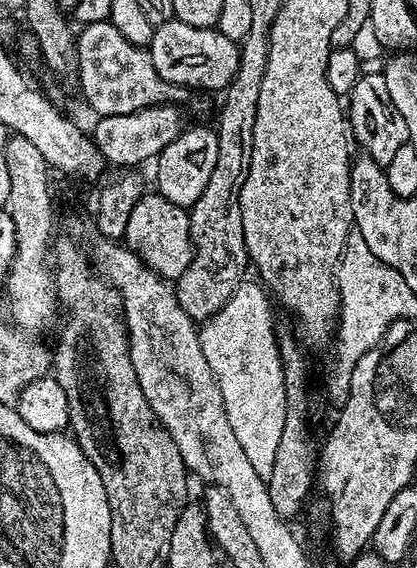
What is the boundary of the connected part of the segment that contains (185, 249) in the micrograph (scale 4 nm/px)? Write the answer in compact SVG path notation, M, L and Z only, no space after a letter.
M156 193L142 194L141 199L131 209L131 217L127 217L127 233L124 242L130 251L134 251L140 262L157 275L175 281L191 265L193 242L191 241L191 225L189 211L179 205L171 205L167 197Z

